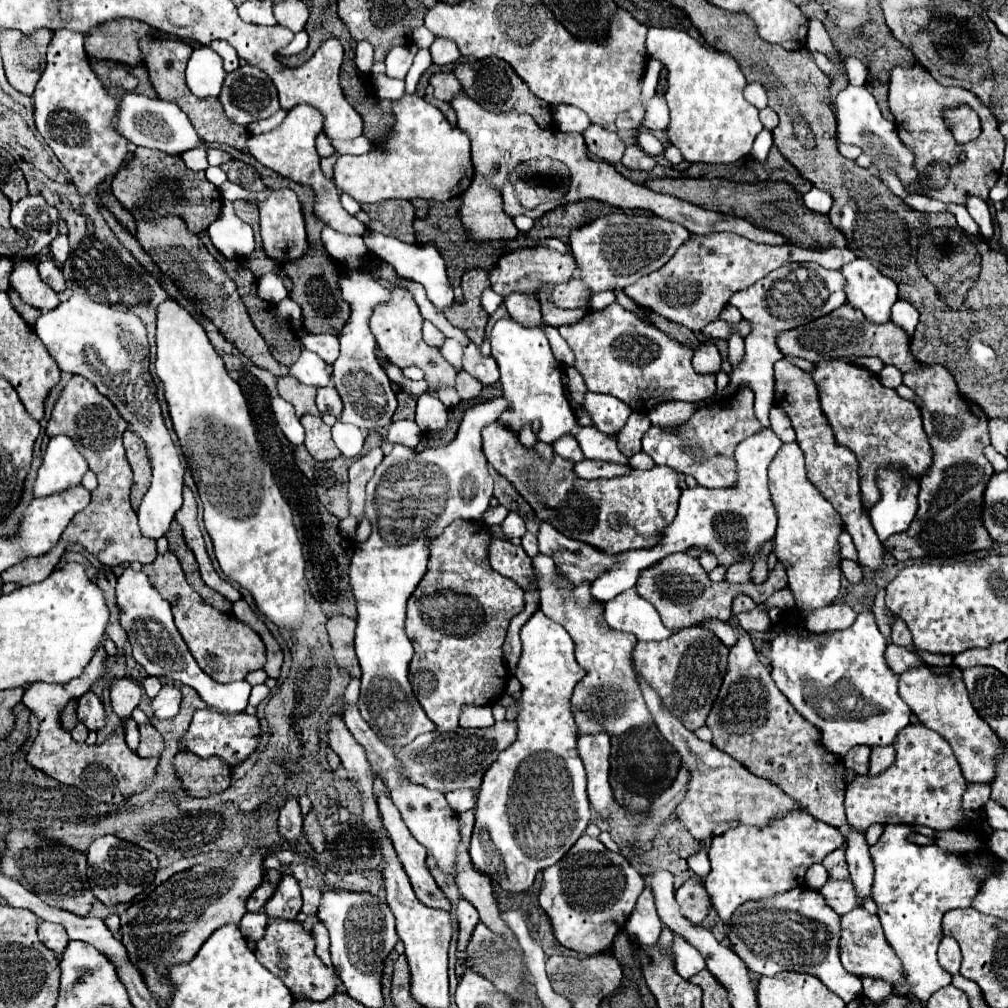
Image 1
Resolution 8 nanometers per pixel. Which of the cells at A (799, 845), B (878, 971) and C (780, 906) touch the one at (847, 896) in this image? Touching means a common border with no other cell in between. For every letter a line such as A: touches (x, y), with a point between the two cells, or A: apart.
A: apart
B: touches (850, 910)
C: touches (828, 904)

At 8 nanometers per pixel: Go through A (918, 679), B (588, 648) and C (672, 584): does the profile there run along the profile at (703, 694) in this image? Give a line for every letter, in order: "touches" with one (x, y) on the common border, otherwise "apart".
A: apart
B: touches (632, 659)
C: touches (687, 627)

